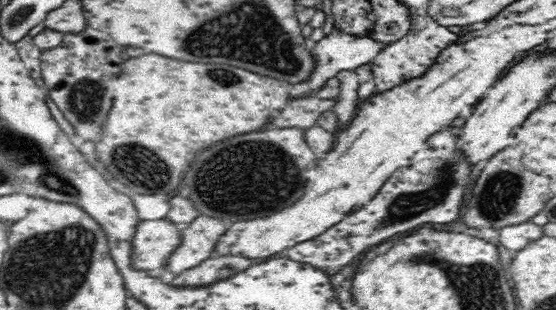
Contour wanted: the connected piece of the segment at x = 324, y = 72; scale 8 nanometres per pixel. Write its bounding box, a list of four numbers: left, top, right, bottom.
[307,26,383,95]

